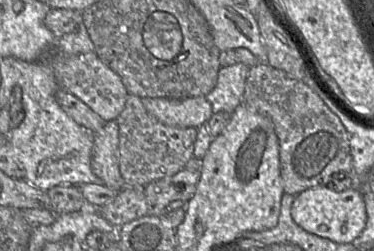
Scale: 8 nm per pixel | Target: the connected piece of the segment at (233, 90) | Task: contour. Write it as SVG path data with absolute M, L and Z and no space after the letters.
M242 63L219 69L217 84L205 96L212 106L213 114L224 112L231 115L244 103L244 92L249 67Z

